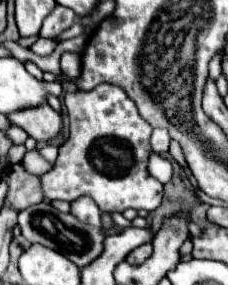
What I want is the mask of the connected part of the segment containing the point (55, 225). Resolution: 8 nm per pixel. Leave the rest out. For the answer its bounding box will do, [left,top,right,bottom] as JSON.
[18,201,108,269]

